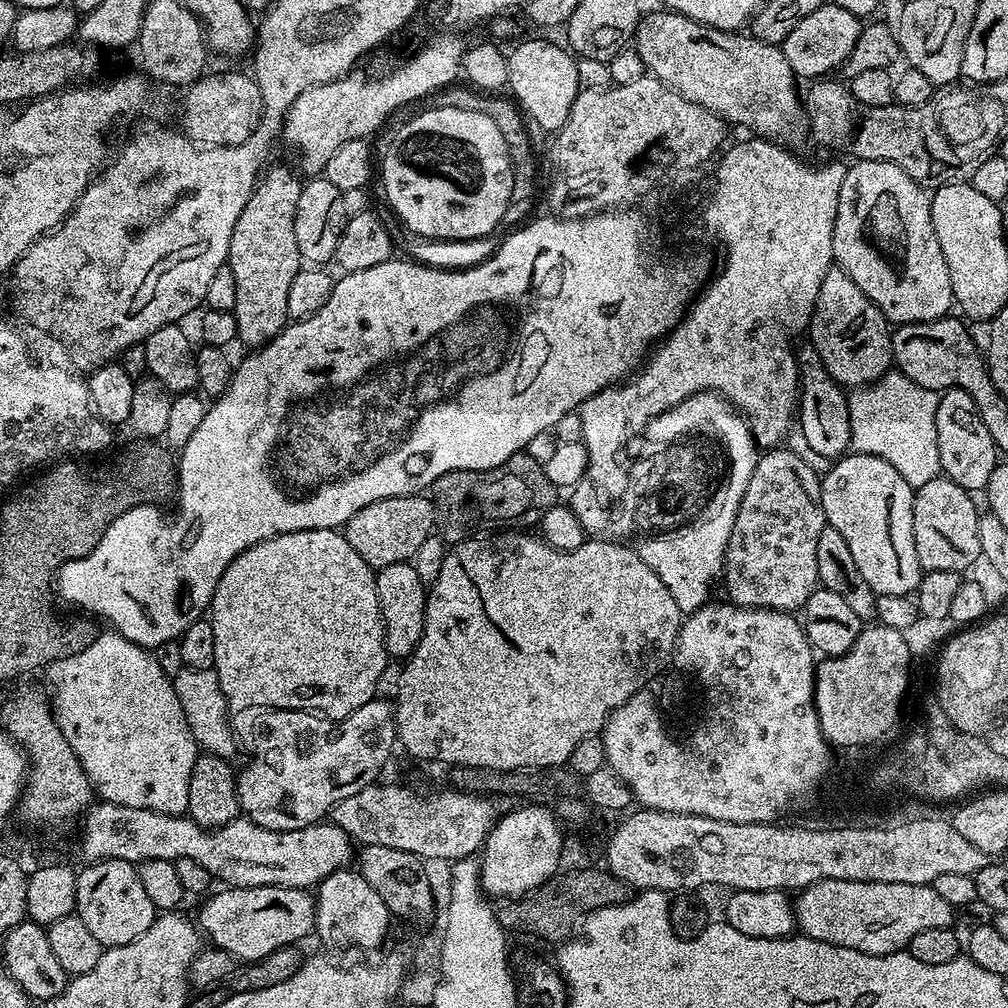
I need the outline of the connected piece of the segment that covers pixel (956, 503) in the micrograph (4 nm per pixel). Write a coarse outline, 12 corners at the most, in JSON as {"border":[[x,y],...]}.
{"border":[[943,474],[915,489],[924,572],[964,574],[981,559],[982,512]]}

